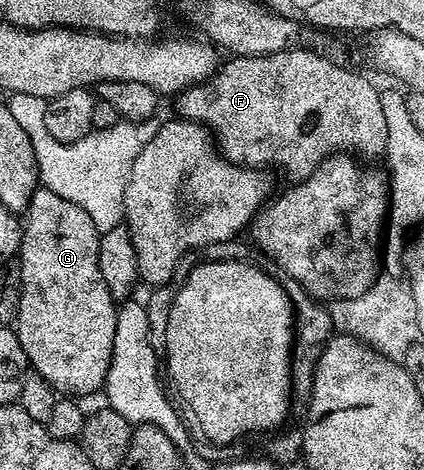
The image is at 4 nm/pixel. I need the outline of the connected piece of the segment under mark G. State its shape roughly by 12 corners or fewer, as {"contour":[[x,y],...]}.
{"contour":[[34,192],[16,256],[27,364],[106,386],[119,308],[80,205]]}

